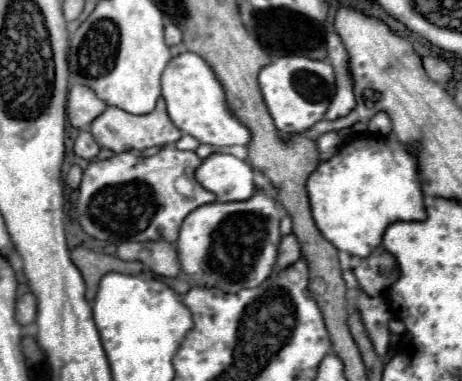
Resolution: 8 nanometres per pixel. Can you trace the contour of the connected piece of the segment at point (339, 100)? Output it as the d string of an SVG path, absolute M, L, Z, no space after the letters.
M334 65L334 67L336 67L336 95L332 97L332 103L326 111L326 119L346 117L356 107L352 77L348 73L342 73L344 65Z

